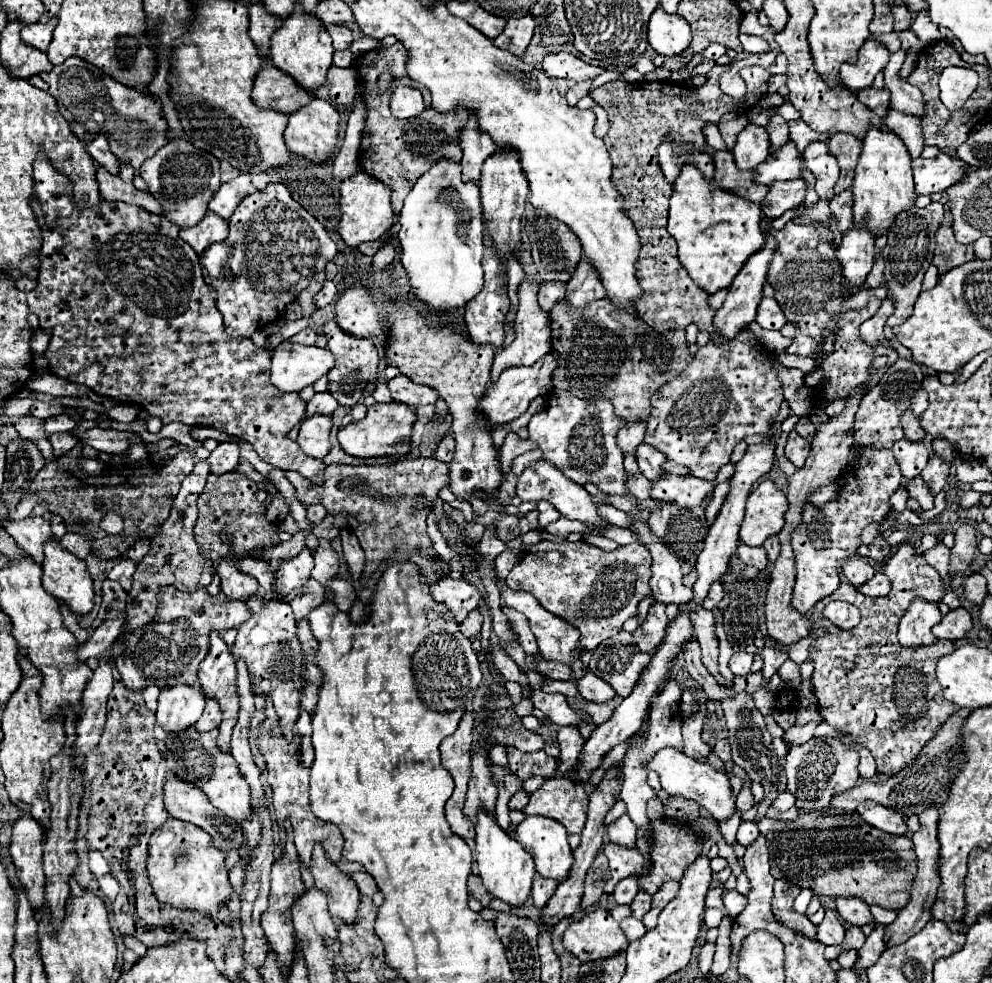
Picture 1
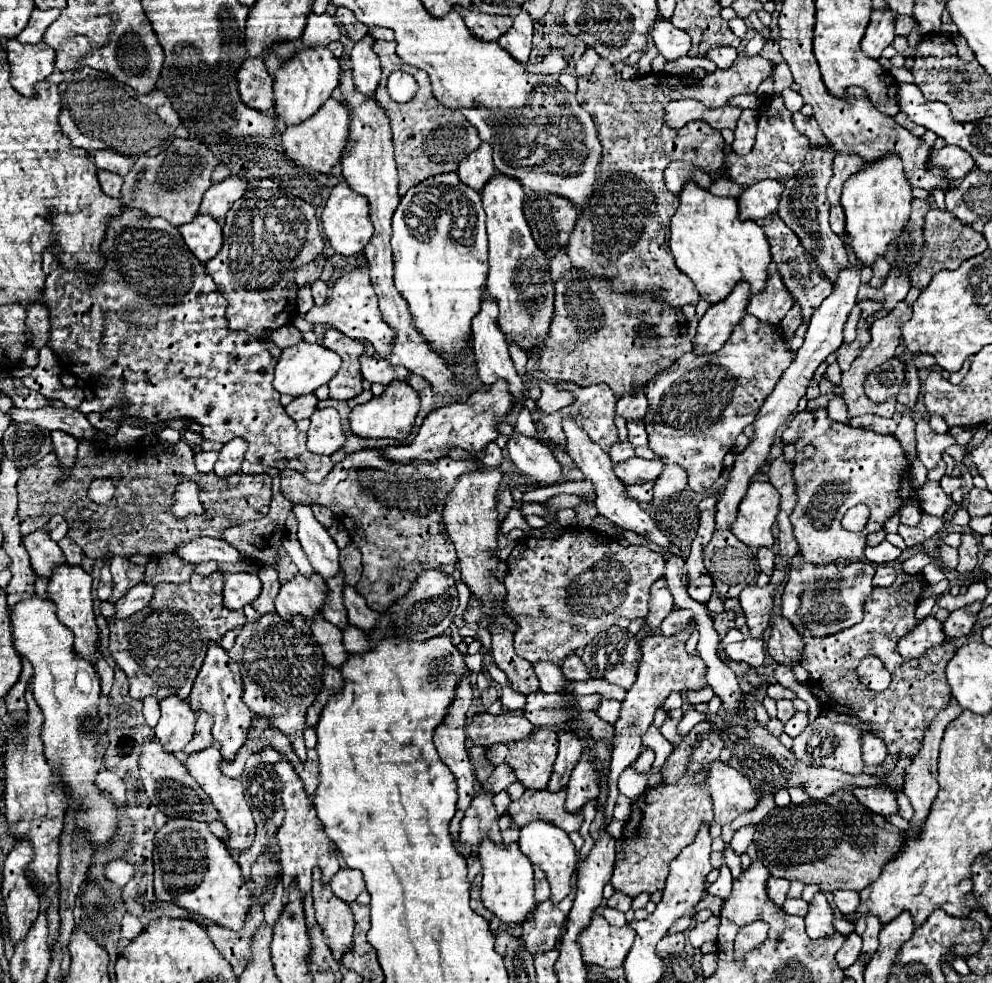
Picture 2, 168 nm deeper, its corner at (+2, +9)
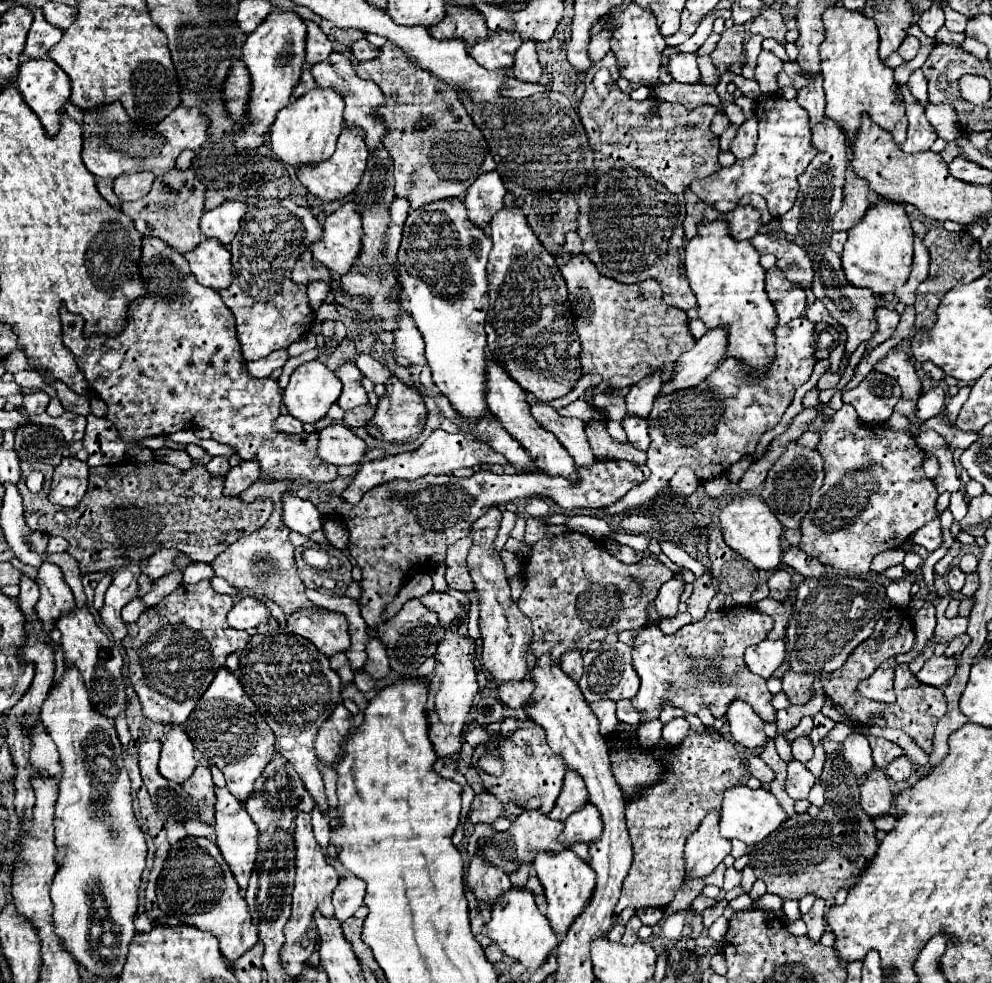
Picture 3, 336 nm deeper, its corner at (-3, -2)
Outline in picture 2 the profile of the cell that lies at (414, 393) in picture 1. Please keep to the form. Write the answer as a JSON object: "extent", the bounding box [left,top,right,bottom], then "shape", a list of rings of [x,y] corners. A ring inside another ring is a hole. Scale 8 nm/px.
{"extent":[361,355,409,385],"shape":[[[367,355],[361,357],[361,373],[363,379],[367,379],[369,383],[381,383],[381,385],[389,385],[393,381],[405,381],[409,375],[409,371],[403,367],[393,367],[385,359],[369,359]]]}

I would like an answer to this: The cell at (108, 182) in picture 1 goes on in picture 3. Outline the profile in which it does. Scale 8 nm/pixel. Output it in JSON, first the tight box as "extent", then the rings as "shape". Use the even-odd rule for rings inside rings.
{"extent":[96,180,120,206],"shape":[[[96,180],[96,186],[98,186],[98,192],[102,194],[102,198],[108,202],[108,204],[112,204],[112,206],[120,206],[120,200],[116,198],[116,194],[112,192],[112,182],[114,180]]]}

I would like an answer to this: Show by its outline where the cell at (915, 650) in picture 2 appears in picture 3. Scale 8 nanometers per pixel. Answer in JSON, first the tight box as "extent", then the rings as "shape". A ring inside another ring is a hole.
{"extent":[916,656,956,690],"shape":[[[932,656],[924,668],[916,674],[918,682],[922,684],[928,684],[928,686],[934,686],[934,688],[940,688],[944,690],[944,684],[948,684],[948,680],[954,676],[956,672],[956,658],[946,658],[946,656]]]}

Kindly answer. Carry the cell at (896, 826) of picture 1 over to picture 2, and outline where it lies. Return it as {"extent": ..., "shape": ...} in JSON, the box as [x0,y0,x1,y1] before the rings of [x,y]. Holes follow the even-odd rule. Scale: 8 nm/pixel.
{"extent":[853,787,899,817],"shape":[[[857,787],[853,789],[853,795],[857,797],[857,801],[861,801],[861,805],[881,817],[889,817],[899,811],[895,793],[887,787]]]}

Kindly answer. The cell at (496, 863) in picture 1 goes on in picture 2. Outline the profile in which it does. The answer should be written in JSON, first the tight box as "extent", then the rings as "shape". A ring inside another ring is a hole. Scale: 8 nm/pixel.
{"extent":[479,839,537,925],"shape":[[[483,839],[479,845],[479,861],[483,865],[483,881],[481,881],[483,905],[507,925],[527,921],[527,917],[537,905],[533,899],[533,865],[521,853],[519,845],[511,843],[505,847],[497,845],[491,839]]]}

